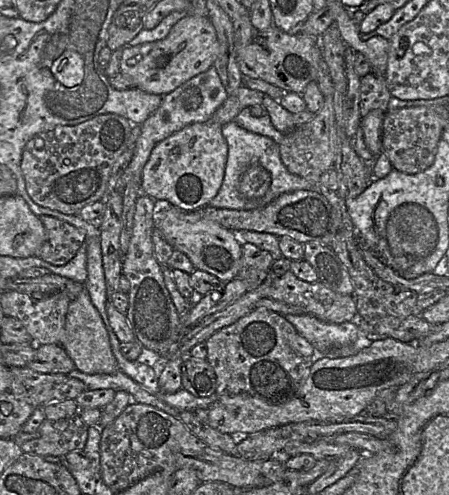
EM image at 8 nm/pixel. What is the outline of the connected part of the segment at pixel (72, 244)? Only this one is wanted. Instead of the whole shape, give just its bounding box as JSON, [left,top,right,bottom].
[34,216,85,266]

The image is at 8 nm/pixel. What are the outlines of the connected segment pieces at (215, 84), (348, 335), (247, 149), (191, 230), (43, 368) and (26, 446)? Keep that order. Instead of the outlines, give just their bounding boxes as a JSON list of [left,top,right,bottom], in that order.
[[115,66,228,194],[284,314,364,355],[208,120,317,210],[154,201,242,282],[27,344,75,375],[20,414,88,458]]

